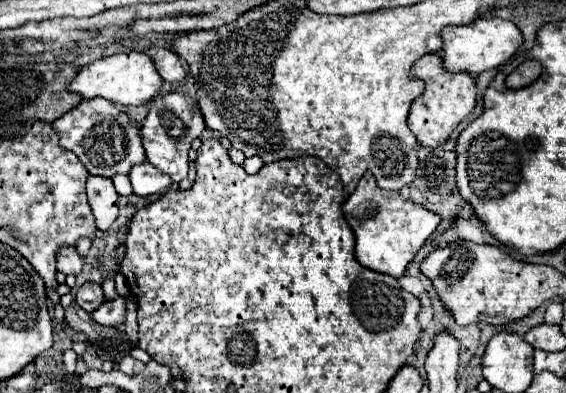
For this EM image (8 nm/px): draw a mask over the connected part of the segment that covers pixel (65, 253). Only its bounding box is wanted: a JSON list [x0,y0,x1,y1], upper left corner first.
[56,246,84,274]

